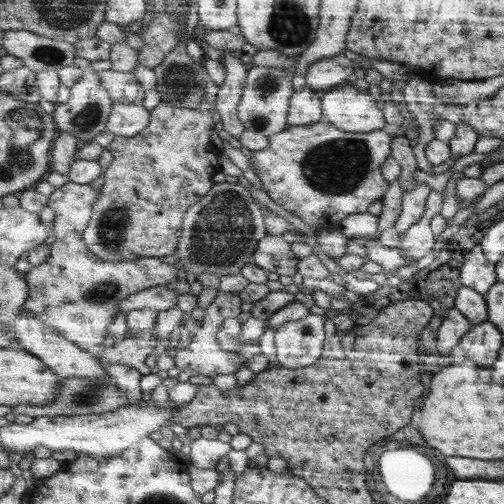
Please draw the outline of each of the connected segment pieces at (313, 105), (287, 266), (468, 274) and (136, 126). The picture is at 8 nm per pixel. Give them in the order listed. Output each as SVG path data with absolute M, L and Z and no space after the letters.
M306 86L292 93L287 126L308 126L321 120L322 108L316 91Z
M267 234L258 242L252 262L267 273L293 276L297 272L299 258L293 255L290 246L282 236Z
M481 245L469 250L468 257L459 271L459 281L463 286L473 288L483 295L498 282L495 265L486 260Z
M115 101L108 130L116 136L132 138L140 134L151 123L151 110L140 104L124 104Z

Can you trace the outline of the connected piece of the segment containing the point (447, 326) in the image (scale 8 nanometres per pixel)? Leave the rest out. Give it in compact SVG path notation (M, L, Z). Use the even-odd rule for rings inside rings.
M452 308L440 325L437 333L437 350L440 355L449 355L455 346L471 330L472 324L460 310Z

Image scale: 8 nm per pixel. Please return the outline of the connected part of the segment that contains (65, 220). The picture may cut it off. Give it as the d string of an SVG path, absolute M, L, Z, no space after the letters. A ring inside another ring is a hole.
M72 181L56 189L49 207L55 214L53 234L57 240L47 261L32 267L26 276L30 284L30 296L25 305L28 312L84 350L94 352L102 348L102 343L110 335L111 324L120 314L122 301L143 290L185 277L176 266L166 264L162 258L114 263L93 254L84 234L92 221L101 190Z

